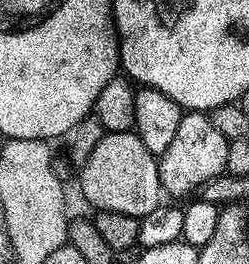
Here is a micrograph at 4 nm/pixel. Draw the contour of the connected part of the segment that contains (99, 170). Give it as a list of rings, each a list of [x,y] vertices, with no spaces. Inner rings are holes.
[[[125,130],[115,134],[107,133],[92,148],[92,156],[80,167],[82,194],[98,210],[124,212],[140,219],[160,204],[158,197],[164,191],[158,175],[158,158],[138,139],[137,134]]]

